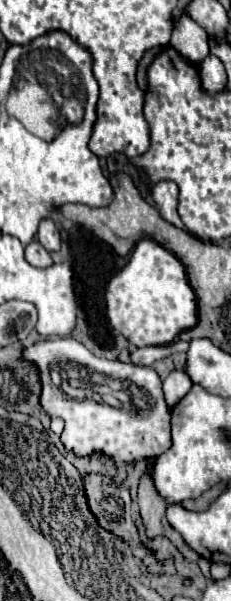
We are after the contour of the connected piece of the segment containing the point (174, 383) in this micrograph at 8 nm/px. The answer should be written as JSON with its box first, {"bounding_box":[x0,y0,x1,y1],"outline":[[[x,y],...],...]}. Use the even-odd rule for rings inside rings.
{"bounding_box":[163,368,193,408],"outline":[[[183,368],[173,370],[163,382],[163,392],[165,392],[167,406],[173,408],[191,390],[191,386],[193,386],[193,382],[191,382],[191,378],[187,378],[187,374],[183,374]]]}

